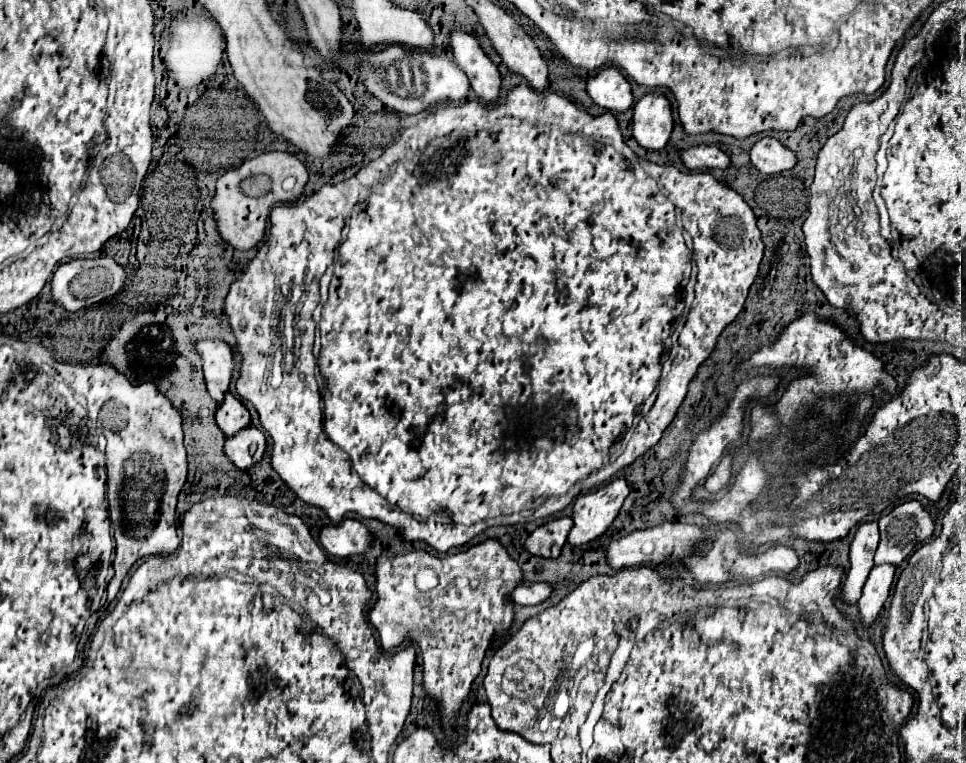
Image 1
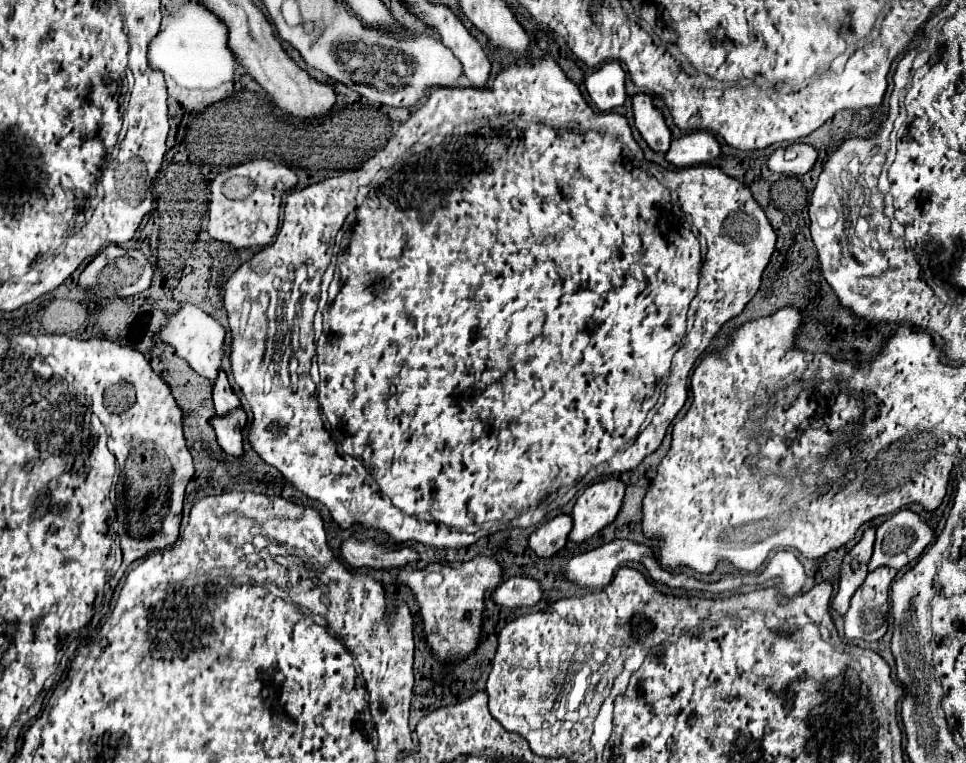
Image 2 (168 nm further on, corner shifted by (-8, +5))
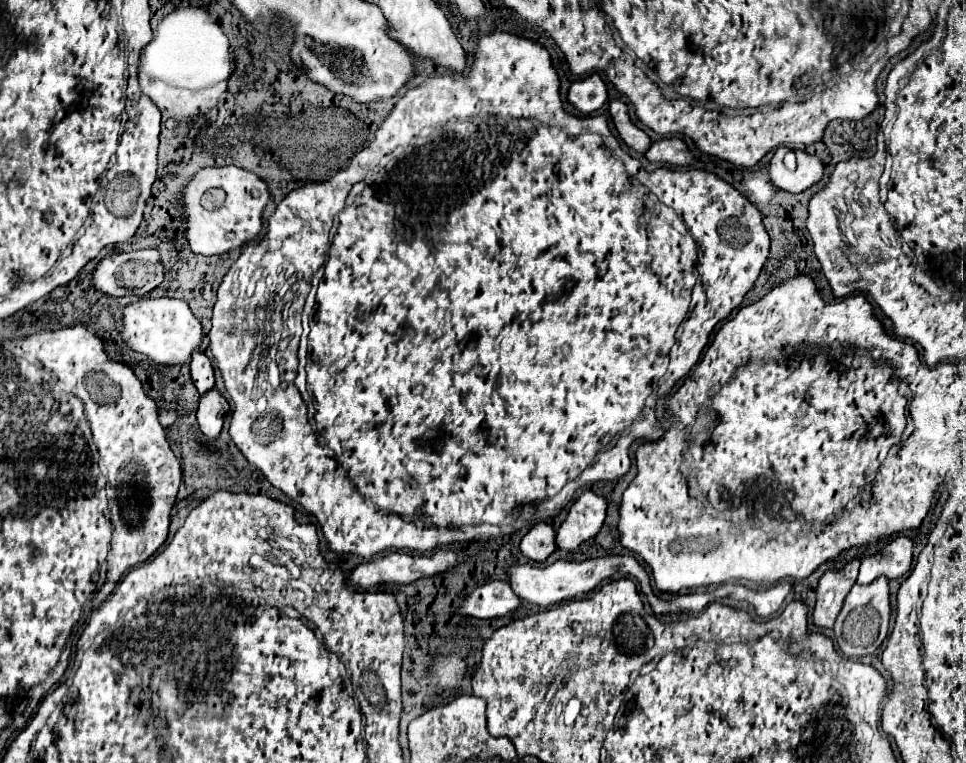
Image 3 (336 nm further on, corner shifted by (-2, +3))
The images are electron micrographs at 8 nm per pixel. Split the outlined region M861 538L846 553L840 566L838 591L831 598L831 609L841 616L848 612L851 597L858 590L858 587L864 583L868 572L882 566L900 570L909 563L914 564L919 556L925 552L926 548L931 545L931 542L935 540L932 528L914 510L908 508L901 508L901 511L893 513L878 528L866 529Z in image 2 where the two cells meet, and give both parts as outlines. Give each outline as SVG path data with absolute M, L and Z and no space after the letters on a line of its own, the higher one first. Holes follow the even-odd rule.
M901 508L901 511L893 513L884 523L876 528L873 554L868 564L869 572L882 566L900 570L909 563L914 564L933 540L935 540L935 536L932 528L914 510Z
M876 528L866 529L862 539L850 548L840 566L838 591L831 598L831 609L844 616L848 612L851 597L862 585L869 572L868 564L873 554Z

